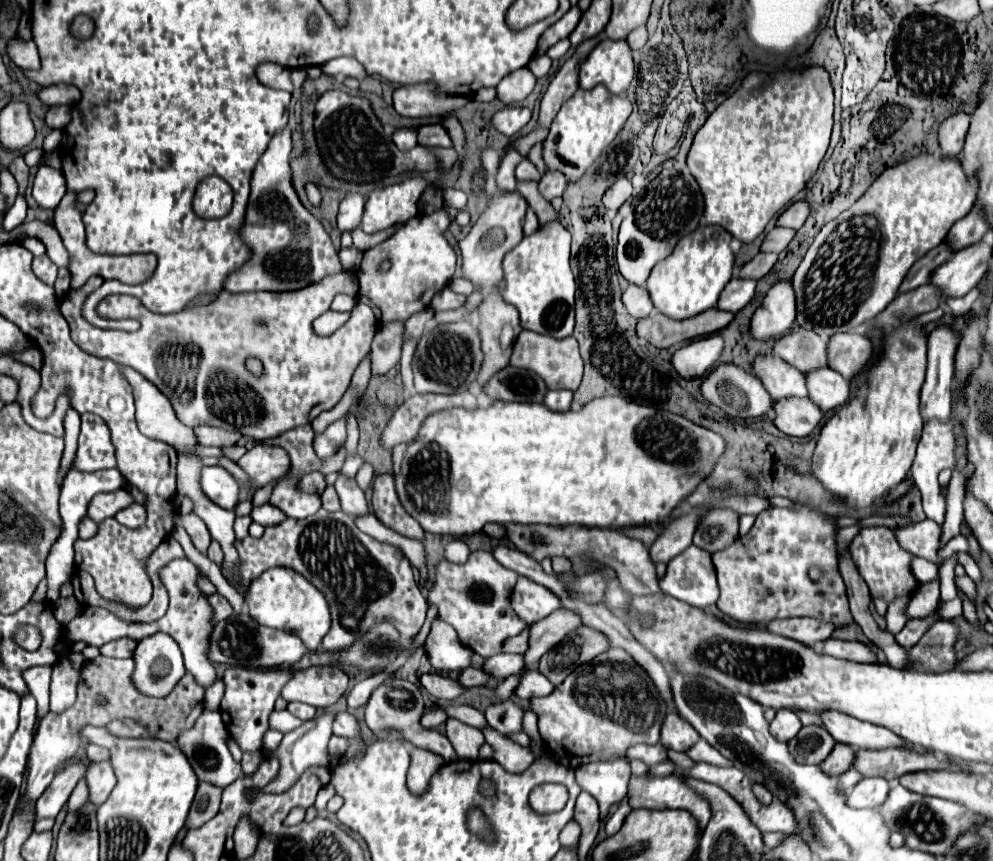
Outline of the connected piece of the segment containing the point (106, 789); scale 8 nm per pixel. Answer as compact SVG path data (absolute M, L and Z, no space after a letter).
M108 760L102 762L92 762L88 766L86 772L86 780L88 780L88 788L90 788L90 800L100 806L112 792L112 788L116 786L116 776L114 776L114 768Z

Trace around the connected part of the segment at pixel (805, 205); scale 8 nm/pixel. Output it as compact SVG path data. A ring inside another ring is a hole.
M798 200L778 218L778 226L786 226L786 228L798 230L798 228L804 226L808 216L810 216L810 202L808 200Z

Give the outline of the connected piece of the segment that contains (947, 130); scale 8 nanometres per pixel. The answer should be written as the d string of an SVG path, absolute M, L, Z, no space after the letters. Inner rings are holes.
M964 112L952 114L948 120L944 120L944 124L940 126L940 132L938 132L944 158L960 156L960 152L964 148L966 134L968 134L968 126L970 126L970 116Z

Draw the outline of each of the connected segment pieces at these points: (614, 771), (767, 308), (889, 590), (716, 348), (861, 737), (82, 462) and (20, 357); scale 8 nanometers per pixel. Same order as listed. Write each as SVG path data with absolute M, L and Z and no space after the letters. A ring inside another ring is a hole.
M626 760L610 762L590 762L576 768L576 780L598 800L600 818L608 814L608 808L616 802L622 802L628 792L630 764Z
M790 280L774 284L766 294L762 306L754 312L750 332L754 340L778 340L784 336L796 318L796 304Z
M880 526L880 528L864 528L852 540L850 554L852 554L852 560L854 560L860 576L868 584L870 596L874 600L882 598L886 604L890 604L898 596L912 596L920 586L918 578L912 572L912 560L916 556L900 546L896 534L890 528L884 528L884 526Z
M714 334L708 338L700 338L680 348L672 356L672 366L686 380L700 378L712 370L712 366L720 360L724 350L724 340Z
M820 712L822 726L832 732L836 742L850 744L854 748L868 748L868 750L880 750L880 748L890 748L890 746L902 746L902 738L890 732L888 728L862 722L858 718L852 718L842 712Z
M82 414L82 430L74 458L74 470L92 474L102 468L116 468L114 448L108 440L108 428L98 416Z
M26 348L26 352L10 352L10 356L36 370L42 368L42 352L38 348Z

